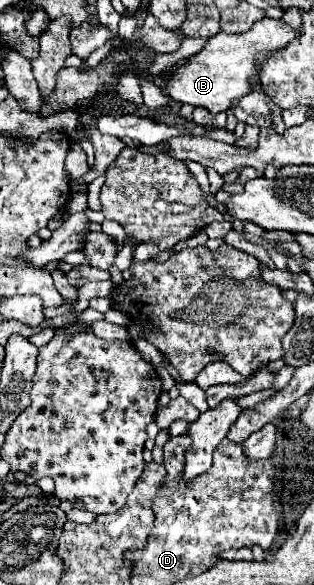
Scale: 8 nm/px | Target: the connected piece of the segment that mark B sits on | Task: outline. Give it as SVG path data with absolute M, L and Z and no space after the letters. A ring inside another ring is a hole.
M262 18L254 22L252 28L242 34L218 32L206 42L200 52L192 54L184 66L178 66L166 74L168 80L164 84L164 90L172 100L180 104L190 104L194 108L200 106L212 114L226 112L230 110L230 102L252 92L248 78L256 72L256 54L276 52L284 48L290 40L294 40L294 30L286 22L272 18Z

